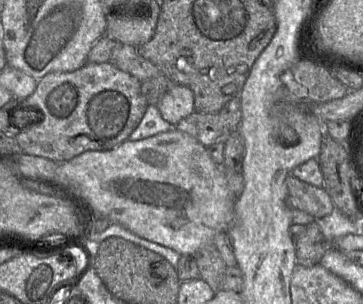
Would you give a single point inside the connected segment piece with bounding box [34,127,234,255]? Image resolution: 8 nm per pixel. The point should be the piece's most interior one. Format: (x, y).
(166, 188)

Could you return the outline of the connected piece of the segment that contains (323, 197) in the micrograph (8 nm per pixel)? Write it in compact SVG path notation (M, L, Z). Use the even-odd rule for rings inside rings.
M291 175L286 178L287 205L293 210L302 210L315 219L325 217L334 209L331 197L322 187L315 187Z

